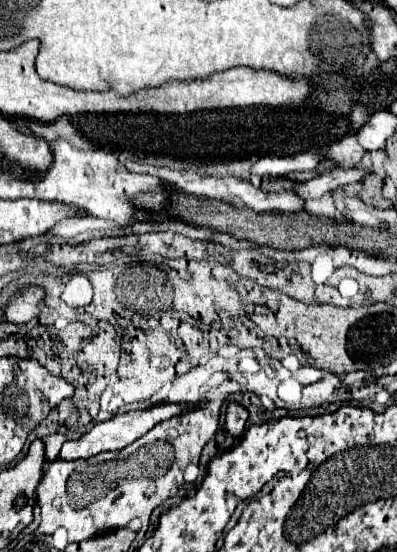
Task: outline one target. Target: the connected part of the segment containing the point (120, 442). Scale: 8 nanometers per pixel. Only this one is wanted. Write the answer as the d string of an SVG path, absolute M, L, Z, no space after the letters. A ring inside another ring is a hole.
M156 405L152 409L146 409L146 411L134 411L134 413L124 413L124 415L116 415L112 417L110 421L102 421L102 423L96 423L92 427L92 431L88 431L86 435L82 435L80 439L74 439L74 441L66 441L62 445L62 451L60 451L60 459L66 459L66 461L76 461L76 459L88 459L88 457L94 457L102 451L120 451L124 449L126 445L130 445L132 441L136 441L138 437L142 437L144 433L148 433L154 425L158 425L160 421L164 419L170 419L174 415L180 415L186 407L184 405Z

